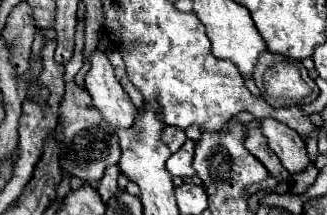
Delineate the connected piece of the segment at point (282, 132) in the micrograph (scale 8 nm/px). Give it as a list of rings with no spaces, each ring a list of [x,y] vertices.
[[[275,118],[261,120],[261,130],[269,140],[269,148],[277,154],[277,158],[289,174],[303,172],[311,164],[305,150],[305,142],[299,138],[295,130],[291,130]]]

